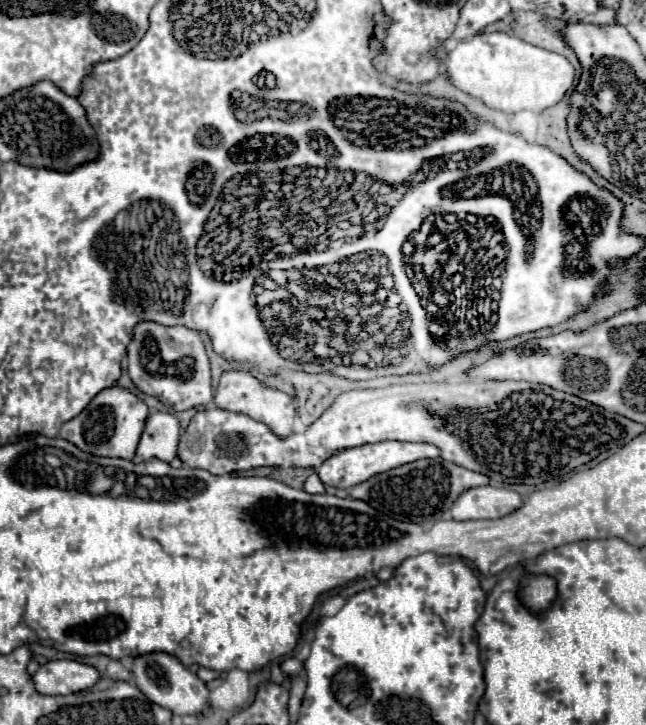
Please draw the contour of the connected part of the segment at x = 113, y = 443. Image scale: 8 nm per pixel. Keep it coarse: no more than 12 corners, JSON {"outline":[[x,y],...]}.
{"outline":[[114,385],[60,437],[96,457],[132,459],[148,407]]}

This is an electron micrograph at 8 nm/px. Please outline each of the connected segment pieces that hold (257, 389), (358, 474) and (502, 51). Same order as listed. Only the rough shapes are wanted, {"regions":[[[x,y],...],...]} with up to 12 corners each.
{"regions":[[[246,371],[220,377],[214,403],[276,429],[290,427],[294,399]],[[386,441],[346,449],[316,473],[350,489],[376,473],[436,459],[430,443]],[[506,33],[474,35],[444,63],[500,111],[542,113],[574,93],[564,55]]]}

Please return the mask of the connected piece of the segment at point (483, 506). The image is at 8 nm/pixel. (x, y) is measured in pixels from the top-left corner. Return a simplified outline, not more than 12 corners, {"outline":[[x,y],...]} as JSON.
{"outline":[[472,487],[452,505],[452,519],[496,519],[522,505],[504,487]]}

